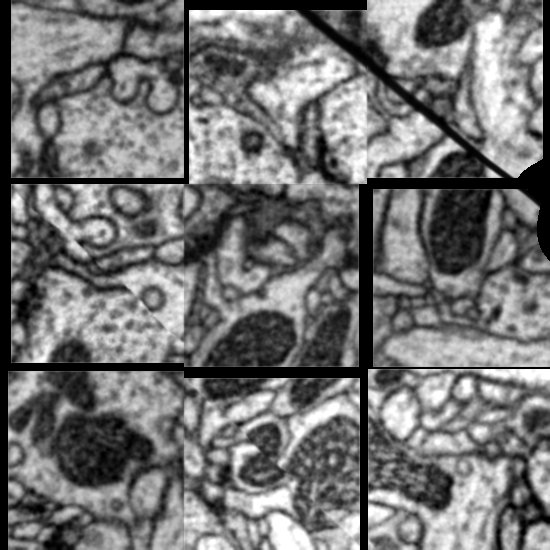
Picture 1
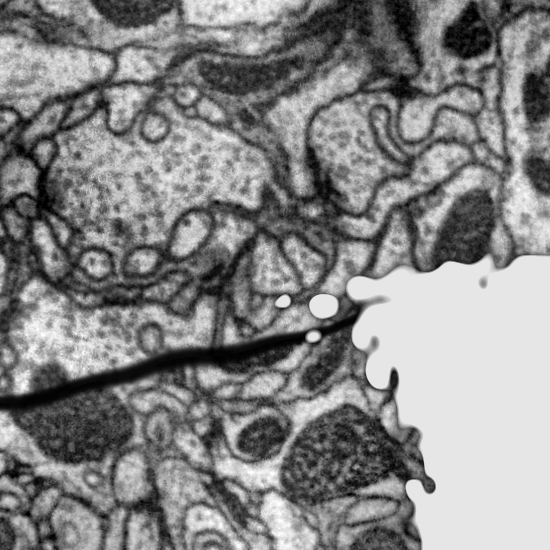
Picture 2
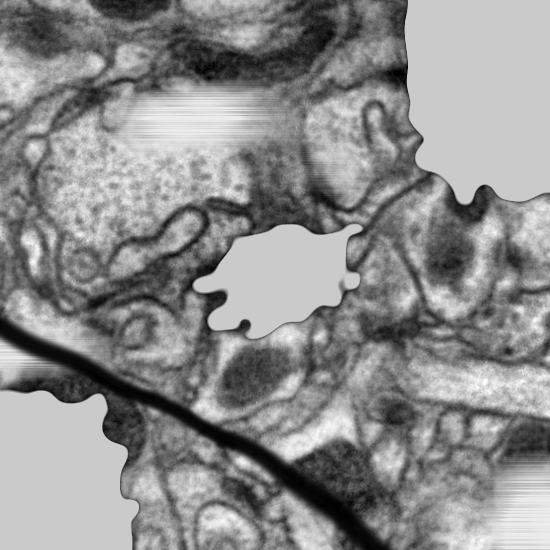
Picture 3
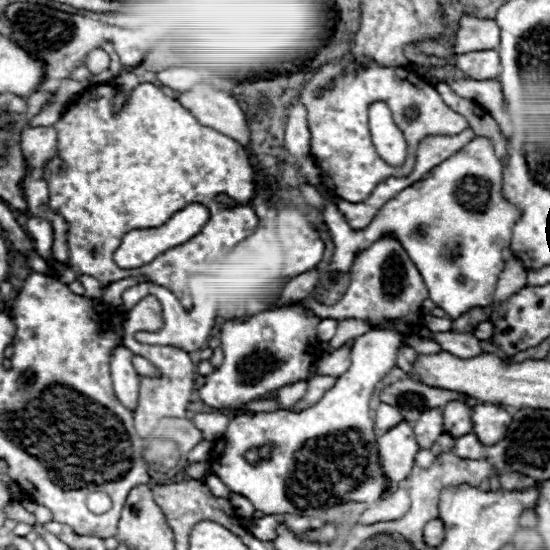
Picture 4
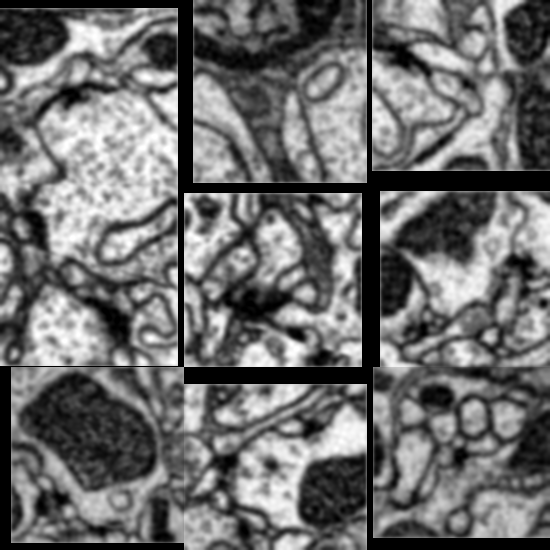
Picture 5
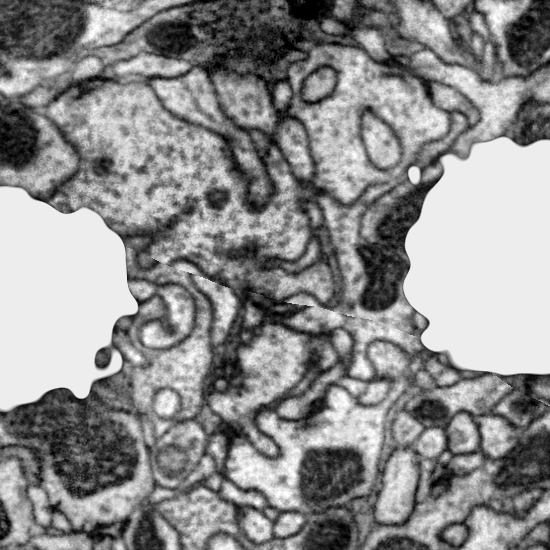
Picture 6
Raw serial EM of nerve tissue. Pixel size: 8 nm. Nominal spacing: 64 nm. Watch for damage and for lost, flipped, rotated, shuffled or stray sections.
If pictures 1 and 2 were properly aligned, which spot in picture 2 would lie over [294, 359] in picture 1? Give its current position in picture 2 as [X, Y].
[301, 357]

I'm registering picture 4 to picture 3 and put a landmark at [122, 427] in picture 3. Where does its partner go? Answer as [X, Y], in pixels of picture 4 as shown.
[113, 443]

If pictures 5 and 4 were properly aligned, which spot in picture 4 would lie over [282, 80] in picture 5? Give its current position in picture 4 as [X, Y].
[287, 85]

